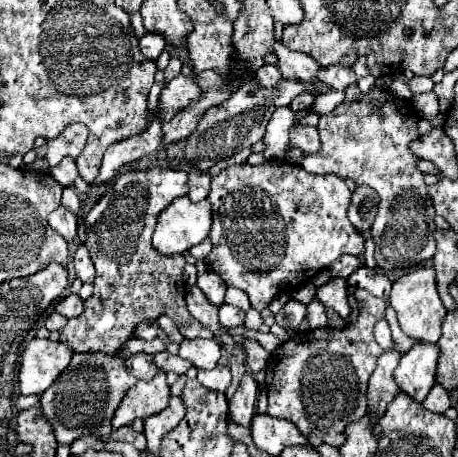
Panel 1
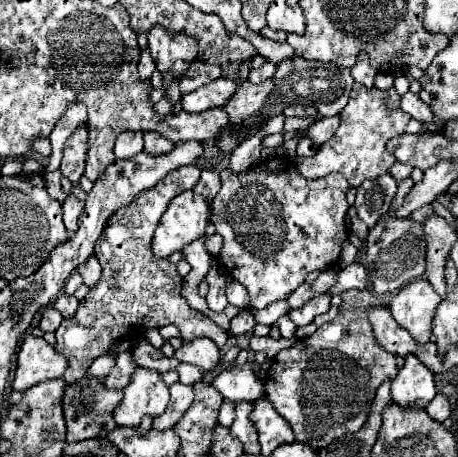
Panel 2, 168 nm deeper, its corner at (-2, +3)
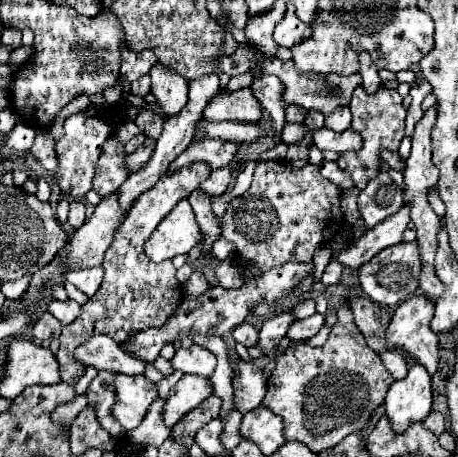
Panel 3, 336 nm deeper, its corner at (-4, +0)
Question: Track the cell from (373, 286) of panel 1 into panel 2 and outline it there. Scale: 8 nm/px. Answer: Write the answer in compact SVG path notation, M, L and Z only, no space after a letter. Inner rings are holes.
M349 264L347 268L343 268L335 280L335 284L328 290L330 295L339 295L345 290L357 288L357 290L365 290L369 284L367 278L367 270L361 264Z

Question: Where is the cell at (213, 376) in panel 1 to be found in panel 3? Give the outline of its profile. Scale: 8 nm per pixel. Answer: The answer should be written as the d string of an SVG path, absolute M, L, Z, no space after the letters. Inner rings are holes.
M239 359L237 373L233 375L233 391L235 391L235 409L241 415L245 415L247 411L261 405L267 391L267 379L253 361Z

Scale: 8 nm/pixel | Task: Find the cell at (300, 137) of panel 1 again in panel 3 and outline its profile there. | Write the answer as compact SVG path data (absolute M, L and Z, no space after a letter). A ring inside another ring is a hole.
M341 107L341 111L333 111L333 115L325 117L325 127L331 131L345 131L351 127L349 107Z

